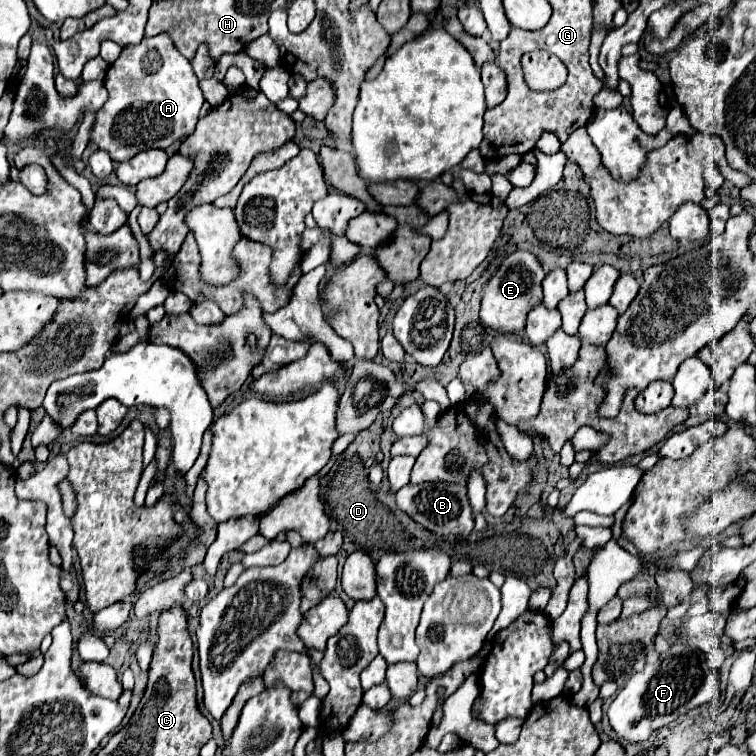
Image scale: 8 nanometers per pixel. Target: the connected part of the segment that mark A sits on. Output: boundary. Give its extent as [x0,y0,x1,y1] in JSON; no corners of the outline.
[92,34,204,162]

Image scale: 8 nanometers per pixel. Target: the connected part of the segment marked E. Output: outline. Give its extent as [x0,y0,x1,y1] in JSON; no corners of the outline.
[480,250,546,334]

